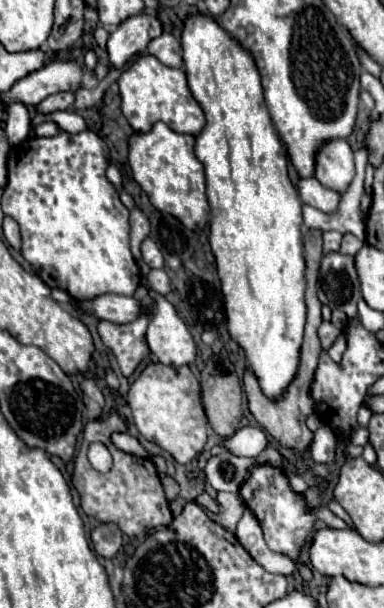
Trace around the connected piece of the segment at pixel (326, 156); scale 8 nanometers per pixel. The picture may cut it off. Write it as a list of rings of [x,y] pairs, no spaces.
[[[345,139],[329,141],[317,153],[315,177],[327,189],[343,195],[355,177],[353,151]]]

